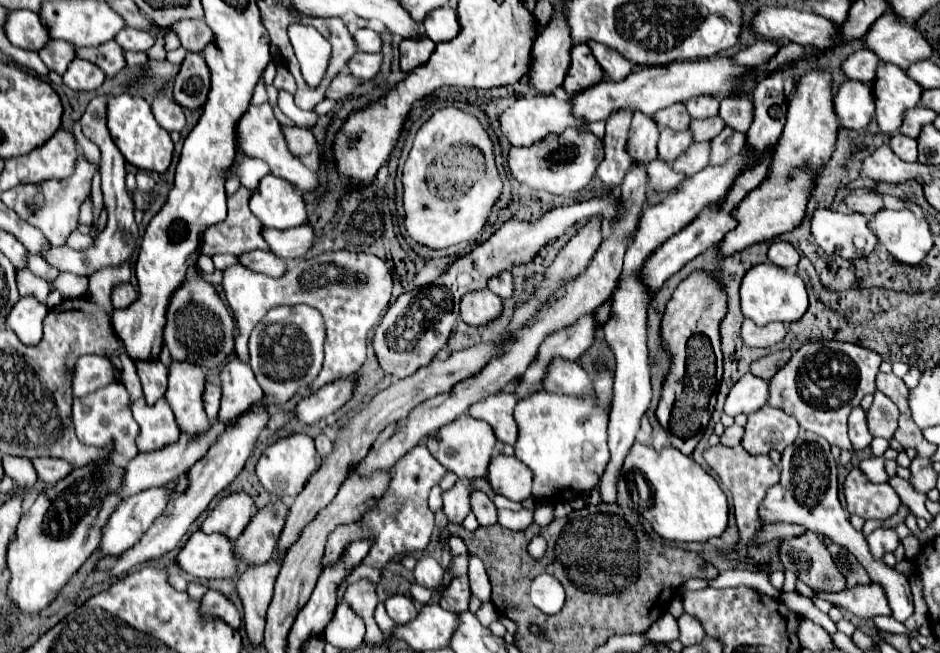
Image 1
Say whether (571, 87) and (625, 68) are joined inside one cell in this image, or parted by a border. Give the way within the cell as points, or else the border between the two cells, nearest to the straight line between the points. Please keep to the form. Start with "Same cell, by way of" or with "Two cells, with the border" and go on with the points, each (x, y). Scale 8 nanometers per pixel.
Two cells, with the border (586, 42), (587, 45), (590, 47), (592, 54), (596, 57), (598, 64), (600, 64), (600, 66), (604, 69), (606, 78)

